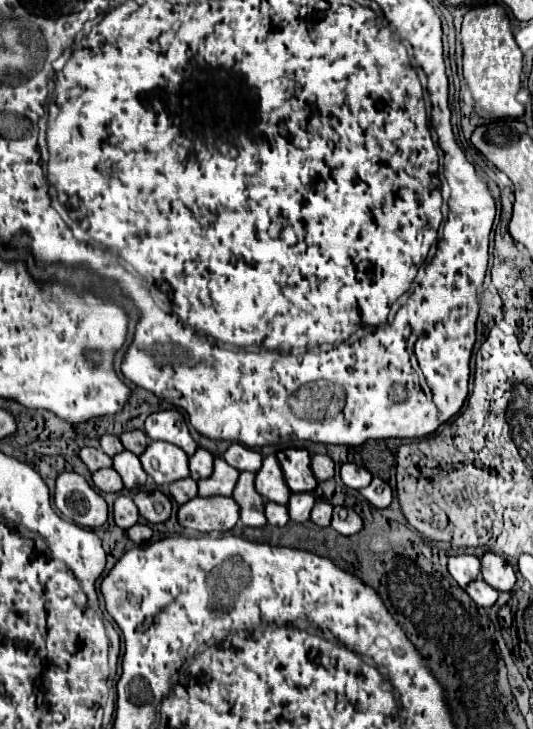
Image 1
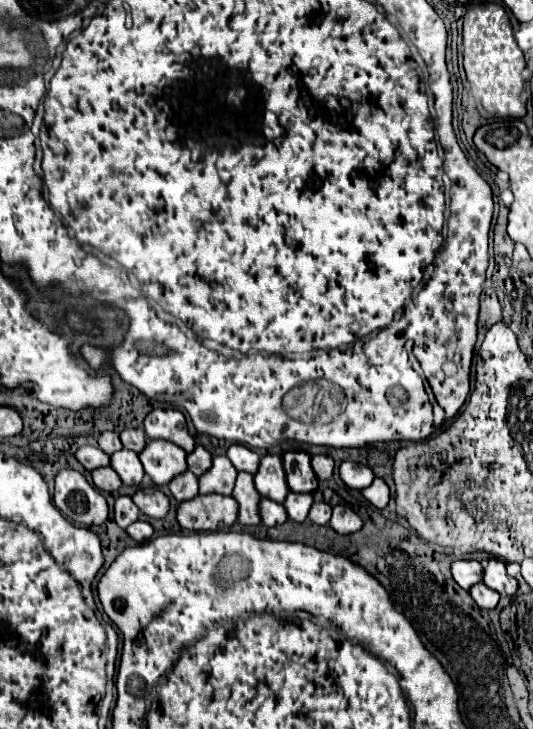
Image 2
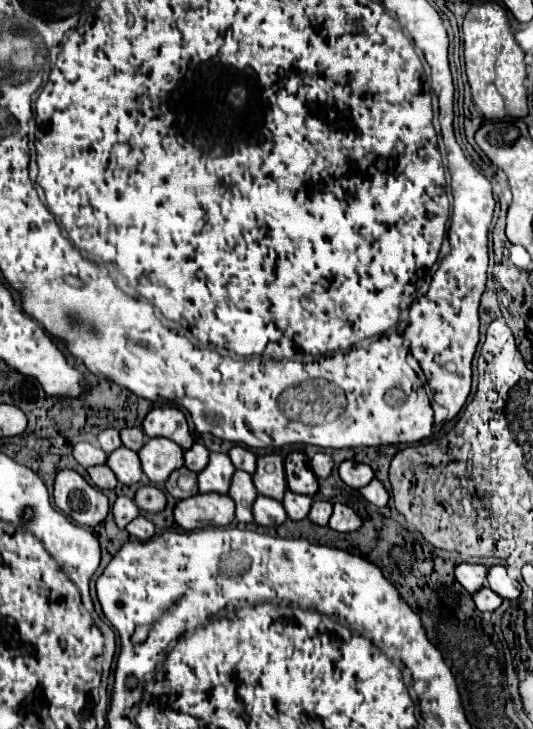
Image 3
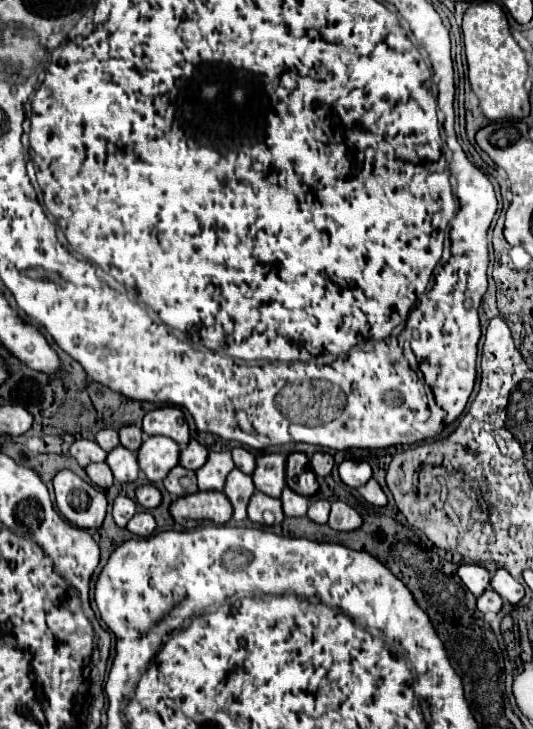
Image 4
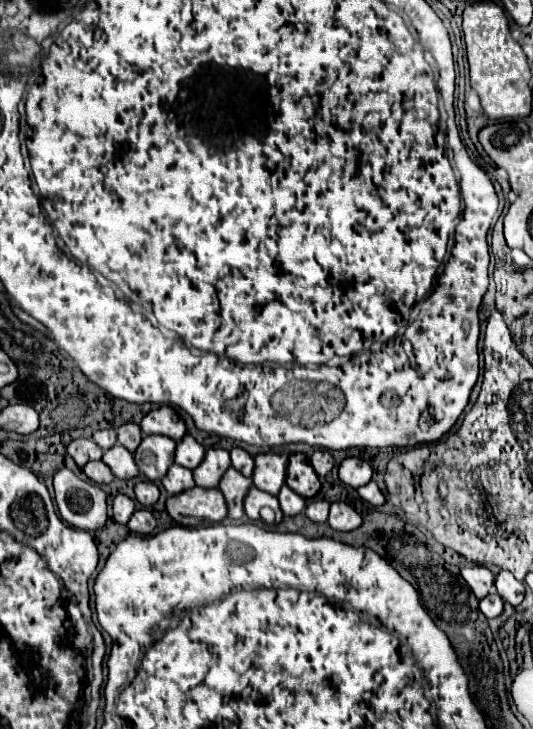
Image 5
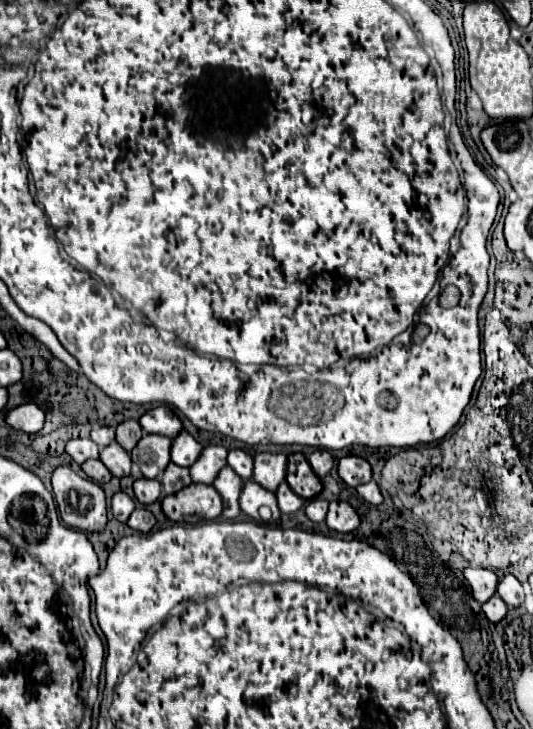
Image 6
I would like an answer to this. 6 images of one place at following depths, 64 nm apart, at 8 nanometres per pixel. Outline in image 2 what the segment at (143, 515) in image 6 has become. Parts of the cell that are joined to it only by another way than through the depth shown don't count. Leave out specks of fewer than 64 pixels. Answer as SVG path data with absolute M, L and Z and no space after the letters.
M136 520L134 524L130 524L130 526L126 528L126 532L128 532L136 542L146 542L146 540L152 538L154 528L152 528L146 520Z

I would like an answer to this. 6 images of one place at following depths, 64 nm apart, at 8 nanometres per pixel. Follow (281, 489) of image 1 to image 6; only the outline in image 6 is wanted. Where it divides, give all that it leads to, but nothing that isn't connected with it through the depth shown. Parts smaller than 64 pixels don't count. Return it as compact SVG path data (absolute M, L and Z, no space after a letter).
M262 452L254 456L254 476L258 484L266 490L276 490L278 484L286 478L286 456L284 454L270 454Z

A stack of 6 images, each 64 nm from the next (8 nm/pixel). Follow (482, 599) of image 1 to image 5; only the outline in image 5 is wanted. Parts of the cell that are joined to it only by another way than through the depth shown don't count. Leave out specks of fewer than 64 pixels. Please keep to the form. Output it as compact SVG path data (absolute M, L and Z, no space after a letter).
M494 588L490 590L490 594L484 600L480 600L480 610L486 618L498 618L504 612L504 602Z

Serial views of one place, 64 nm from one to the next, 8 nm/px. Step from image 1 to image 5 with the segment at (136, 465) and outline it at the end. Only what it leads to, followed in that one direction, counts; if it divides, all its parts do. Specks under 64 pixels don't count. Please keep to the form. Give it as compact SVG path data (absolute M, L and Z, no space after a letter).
M114 444L112 448L108 448L102 456L102 462L110 466L110 470L116 478L128 480L128 478L134 478L138 474L132 452L128 452L122 444Z

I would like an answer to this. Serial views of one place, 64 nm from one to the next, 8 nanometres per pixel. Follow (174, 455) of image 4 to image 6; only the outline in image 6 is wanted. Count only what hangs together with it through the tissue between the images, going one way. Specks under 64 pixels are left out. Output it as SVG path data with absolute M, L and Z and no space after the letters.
M144 434L134 446L132 462L140 466L146 478L158 478L170 462L170 444L168 436L160 434Z

